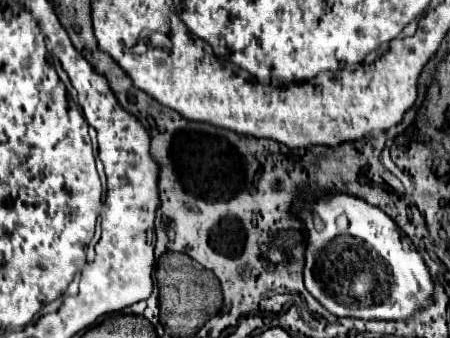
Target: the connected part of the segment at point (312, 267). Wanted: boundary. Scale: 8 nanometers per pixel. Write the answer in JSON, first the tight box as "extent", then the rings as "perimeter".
{"extent":[300,193,434,321],"perimeter":[[[334,193],[300,211],[308,227],[306,289],[336,317],[410,321],[434,303],[434,279],[420,251],[380,209]]]}

